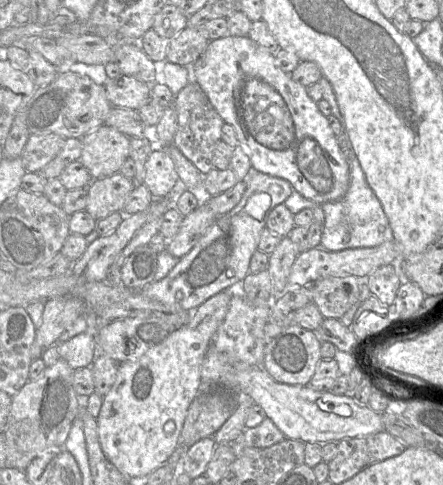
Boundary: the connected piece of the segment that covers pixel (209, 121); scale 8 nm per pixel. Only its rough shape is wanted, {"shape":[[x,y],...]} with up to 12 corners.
{"shape":[[195,81],[173,102],[173,145],[203,174],[224,121]]}

